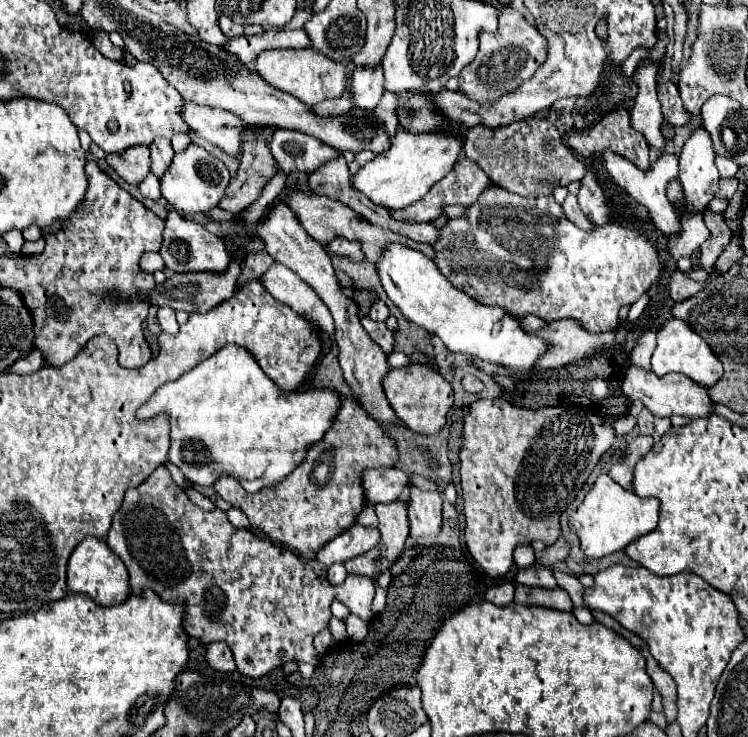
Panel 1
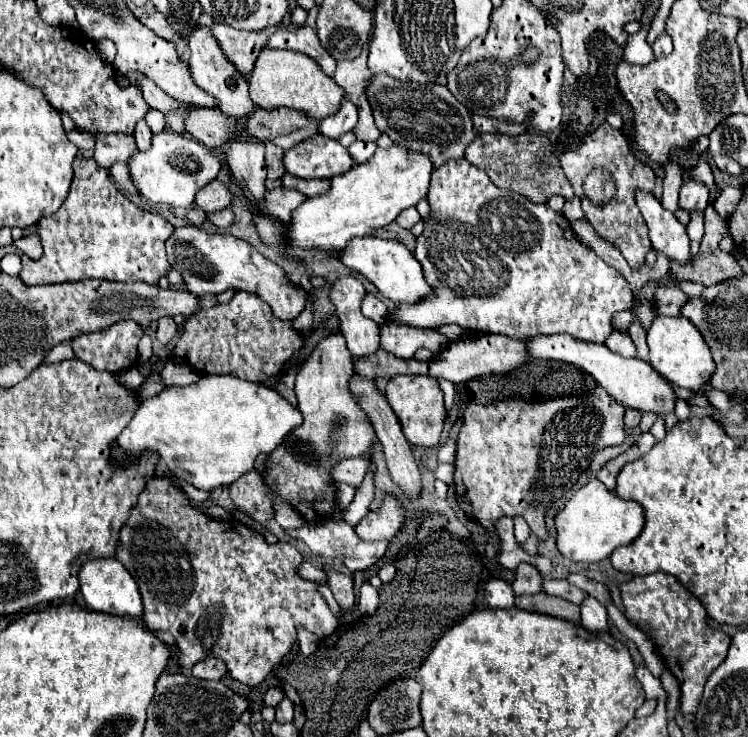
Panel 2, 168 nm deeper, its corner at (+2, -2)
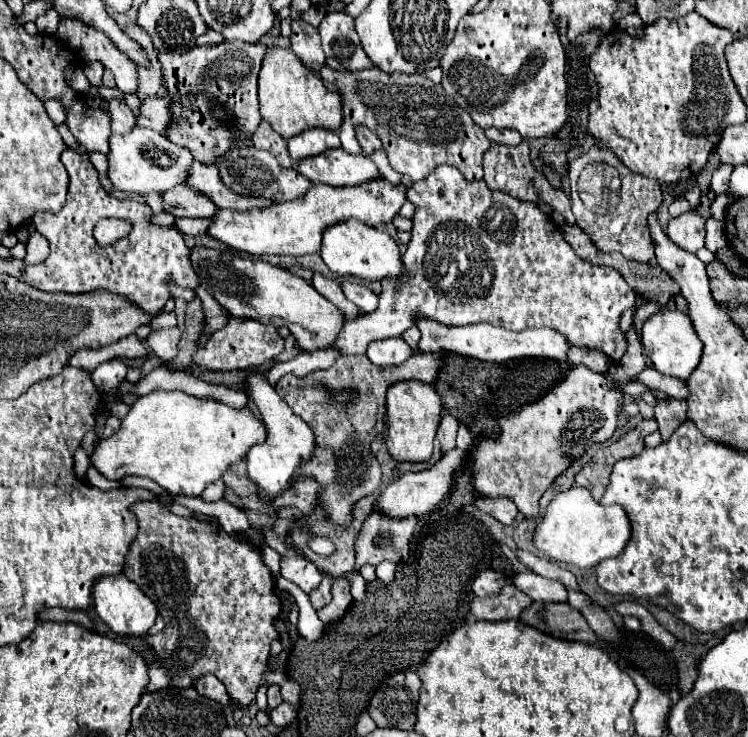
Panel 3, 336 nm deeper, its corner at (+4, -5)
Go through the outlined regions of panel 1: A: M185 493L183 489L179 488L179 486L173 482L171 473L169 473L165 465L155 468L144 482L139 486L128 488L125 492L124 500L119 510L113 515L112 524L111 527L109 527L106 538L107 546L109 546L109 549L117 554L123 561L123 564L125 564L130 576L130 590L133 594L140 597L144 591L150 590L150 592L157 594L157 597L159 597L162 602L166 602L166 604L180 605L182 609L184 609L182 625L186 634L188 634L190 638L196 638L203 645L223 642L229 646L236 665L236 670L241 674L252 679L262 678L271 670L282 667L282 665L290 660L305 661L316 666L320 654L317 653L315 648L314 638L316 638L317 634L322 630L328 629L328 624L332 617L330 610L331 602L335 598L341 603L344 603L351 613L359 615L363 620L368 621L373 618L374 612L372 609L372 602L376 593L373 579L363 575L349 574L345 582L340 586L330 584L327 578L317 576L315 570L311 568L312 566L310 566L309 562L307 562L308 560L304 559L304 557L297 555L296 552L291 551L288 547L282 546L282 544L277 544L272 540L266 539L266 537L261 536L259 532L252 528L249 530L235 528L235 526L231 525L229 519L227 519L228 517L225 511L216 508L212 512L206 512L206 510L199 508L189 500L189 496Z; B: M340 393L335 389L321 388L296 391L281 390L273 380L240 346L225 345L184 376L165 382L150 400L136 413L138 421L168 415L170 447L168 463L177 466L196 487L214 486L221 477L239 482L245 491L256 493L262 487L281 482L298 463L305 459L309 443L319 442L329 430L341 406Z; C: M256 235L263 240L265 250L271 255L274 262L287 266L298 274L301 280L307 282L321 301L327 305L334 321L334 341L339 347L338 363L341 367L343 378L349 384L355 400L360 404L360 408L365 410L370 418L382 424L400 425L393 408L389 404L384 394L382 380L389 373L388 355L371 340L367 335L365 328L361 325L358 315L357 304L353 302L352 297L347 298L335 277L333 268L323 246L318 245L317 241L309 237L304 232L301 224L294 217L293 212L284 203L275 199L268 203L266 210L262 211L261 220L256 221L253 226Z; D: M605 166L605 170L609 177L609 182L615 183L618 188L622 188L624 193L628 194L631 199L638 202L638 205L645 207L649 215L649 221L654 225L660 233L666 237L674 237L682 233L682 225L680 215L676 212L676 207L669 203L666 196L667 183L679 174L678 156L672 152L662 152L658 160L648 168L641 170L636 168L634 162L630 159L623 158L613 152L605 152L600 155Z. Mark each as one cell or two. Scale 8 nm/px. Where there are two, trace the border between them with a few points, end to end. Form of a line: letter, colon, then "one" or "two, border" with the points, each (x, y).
A: one
B: one
C: one
D: one

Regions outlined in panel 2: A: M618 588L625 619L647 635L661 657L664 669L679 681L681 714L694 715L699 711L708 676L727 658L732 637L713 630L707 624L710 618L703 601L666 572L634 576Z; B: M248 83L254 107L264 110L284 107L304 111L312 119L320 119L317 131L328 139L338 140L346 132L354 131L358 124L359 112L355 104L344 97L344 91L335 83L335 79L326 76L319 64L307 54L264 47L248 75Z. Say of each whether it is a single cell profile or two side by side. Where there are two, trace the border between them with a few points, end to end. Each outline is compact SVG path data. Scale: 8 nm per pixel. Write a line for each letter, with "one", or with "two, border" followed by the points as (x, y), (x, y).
A: one
B: two, border (344, 97), (334, 112), (320, 119)

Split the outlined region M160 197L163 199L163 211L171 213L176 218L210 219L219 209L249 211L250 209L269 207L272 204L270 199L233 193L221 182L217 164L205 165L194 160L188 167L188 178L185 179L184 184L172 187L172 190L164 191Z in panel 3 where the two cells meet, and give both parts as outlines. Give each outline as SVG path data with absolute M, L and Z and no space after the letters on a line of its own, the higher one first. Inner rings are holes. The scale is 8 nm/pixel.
M193 160L188 167L188 178L185 179L184 184L208 197L215 204L217 210L249 211L250 209L269 207L272 204L270 199L243 196L230 191L221 182L217 164L205 165Z
M185 184L164 191L160 197L163 199L163 211L176 218L210 219L217 212L217 207L208 197Z

